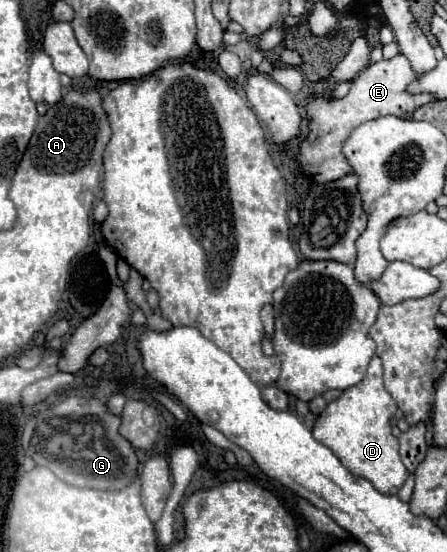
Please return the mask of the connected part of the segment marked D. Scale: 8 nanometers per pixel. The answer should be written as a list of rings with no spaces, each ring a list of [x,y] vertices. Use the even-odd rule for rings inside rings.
[[[373,357],[363,381],[345,389],[341,397],[331,401],[319,415],[313,425],[313,437],[329,447],[353,475],[371,481],[381,493],[395,495],[407,479],[407,469],[399,457],[399,443],[391,433],[391,417],[395,411],[397,405],[383,387],[381,359]]]

